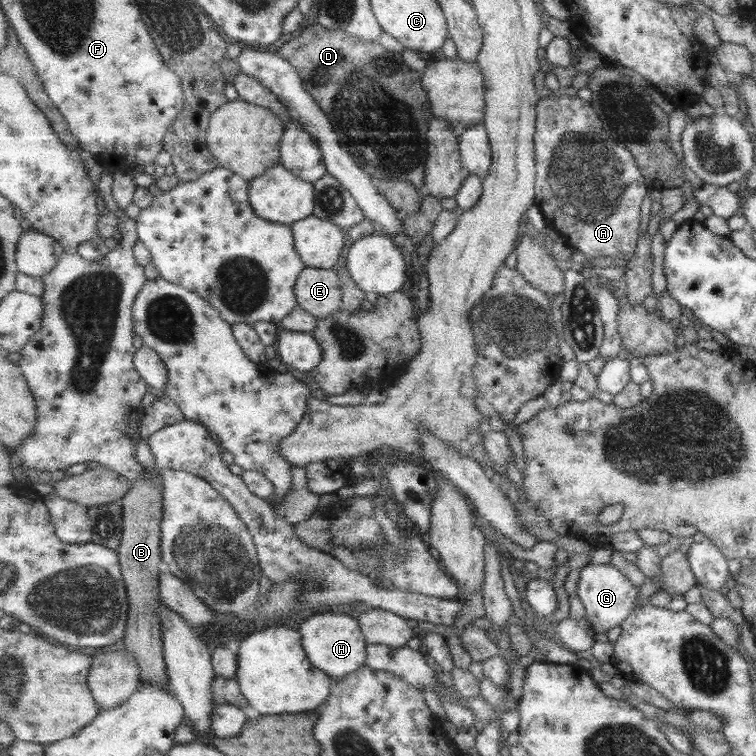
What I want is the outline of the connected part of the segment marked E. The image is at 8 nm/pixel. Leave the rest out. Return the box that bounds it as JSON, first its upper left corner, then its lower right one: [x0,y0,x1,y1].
[296,267,343,319]

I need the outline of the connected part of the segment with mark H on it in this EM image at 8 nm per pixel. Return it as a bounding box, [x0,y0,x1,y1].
[297,614,367,679]

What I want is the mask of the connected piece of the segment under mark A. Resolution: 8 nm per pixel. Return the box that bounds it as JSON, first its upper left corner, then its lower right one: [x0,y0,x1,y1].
[534,93,650,261]

